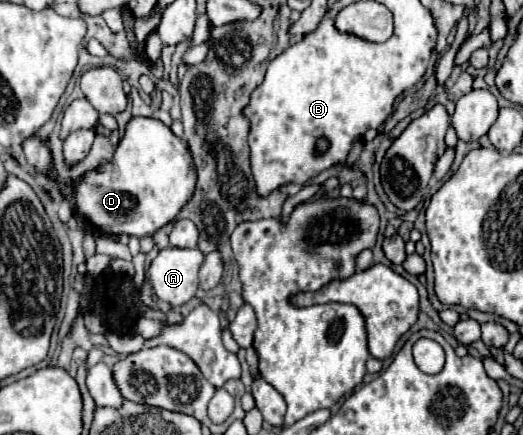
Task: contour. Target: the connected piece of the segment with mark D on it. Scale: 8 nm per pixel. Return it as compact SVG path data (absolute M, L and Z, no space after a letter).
M133 117L119 141L111 161L81 175L71 183L61 183L61 195L71 199L77 213L95 229L107 235L153 235L159 227L177 217L195 189L195 167L187 143L171 133L167 125L153 117Z

